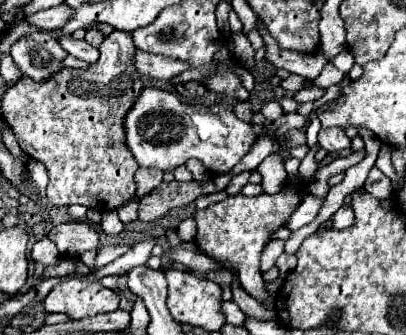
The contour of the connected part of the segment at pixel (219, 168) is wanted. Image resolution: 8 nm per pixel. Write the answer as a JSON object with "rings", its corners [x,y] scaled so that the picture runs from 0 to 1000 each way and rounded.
{"rings":[[[352,263],[337,304],[303,352],[303,376],[308,430],[337,490],[347,501],[392,501],[401,513],[431,507],[466,472],[485,472],[525,519],[549,519],[569,507],[628,424],[618,370],[594,364],[574,340],[574,316],[500,316],[500,334],[466,340],[461,310],[451,310],[441,287],[392,263]]]}

